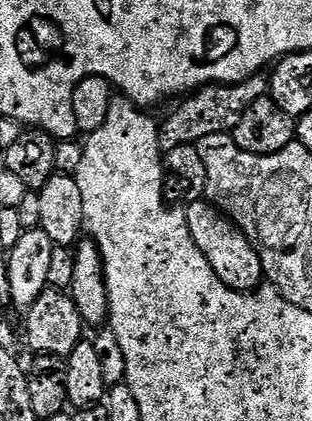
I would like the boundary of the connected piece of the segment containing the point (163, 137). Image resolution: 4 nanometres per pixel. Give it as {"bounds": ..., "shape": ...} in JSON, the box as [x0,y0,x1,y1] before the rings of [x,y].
{"bounds":[158,72,269,153],"shape":[[[259,72],[242,82],[237,83],[211,83],[208,86],[199,87],[188,97],[185,97],[174,112],[158,127],[158,146],[163,153],[172,148],[195,145],[205,136],[218,135],[233,131],[239,116],[257,99],[265,97],[269,93],[269,75]]]}

